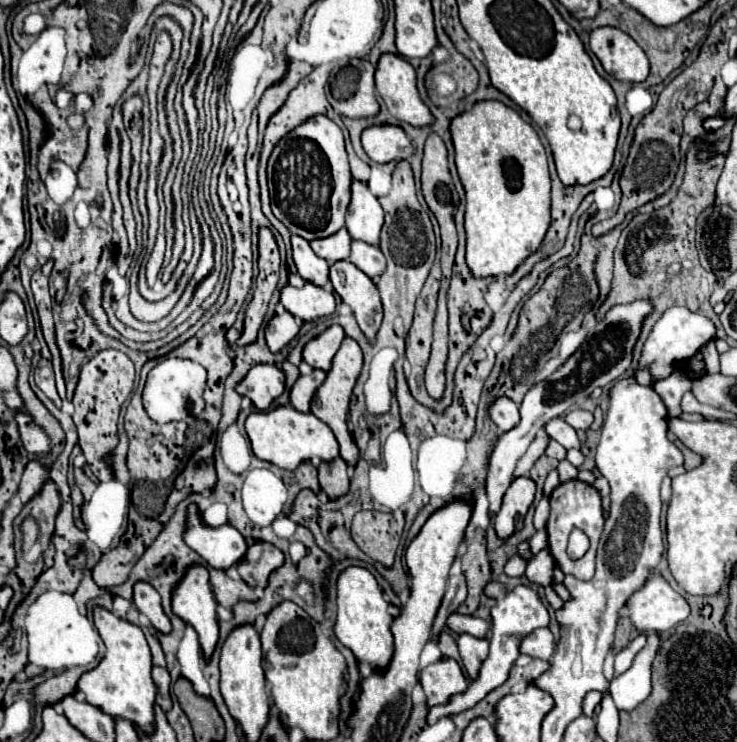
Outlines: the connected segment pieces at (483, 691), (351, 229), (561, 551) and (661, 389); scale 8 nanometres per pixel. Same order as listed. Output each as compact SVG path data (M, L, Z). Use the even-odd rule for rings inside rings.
M515 586L511 592L507 592L503 598L498 599L496 605L491 609L491 618L493 621L492 634L491 638L489 638L491 650L489 650L489 658L481 666L479 678L475 682L471 682L471 686L467 688L465 694L455 694L449 704L445 704L445 706L433 706L429 710L429 718L427 718L429 724L437 722L441 716L453 716L453 714L459 714L463 710L473 708L491 690L495 690L497 686L501 686L509 678L509 672L511 672L515 660L521 654L519 652L521 640L525 636L529 636L533 630L549 626L549 612L547 612L545 604L539 600L537 592L533 588L527 588L527 586Z
M353 180L351 204L347 208L347 232L353 240L379 246L379 232L383 226L383 208L371 194L367 184Z
M567 480L567 482L561 482L553 490L549 500L551 500L551 516L547 520L547 536L549 536L547 544L549 544L549 552L553 556L553 562L559 564L563 574L571 574L580 580L590 580L595 573L597 544L599 544L601 530L603 530L603 522L605 522L603 520L603 508L601 508L599 492L591 484L585 484L581 480ZM573 528L583 530L589 536L589 540L591 540L589 552L585 554L585 558L581 558L577 562L573 562L567 556L567 538L573 532Z
M675 370L669 378L655 384L655 390L661 394L665 406L669 408L671 418L681 416L681 398L689 388L691 388L691 380L681 370Z

